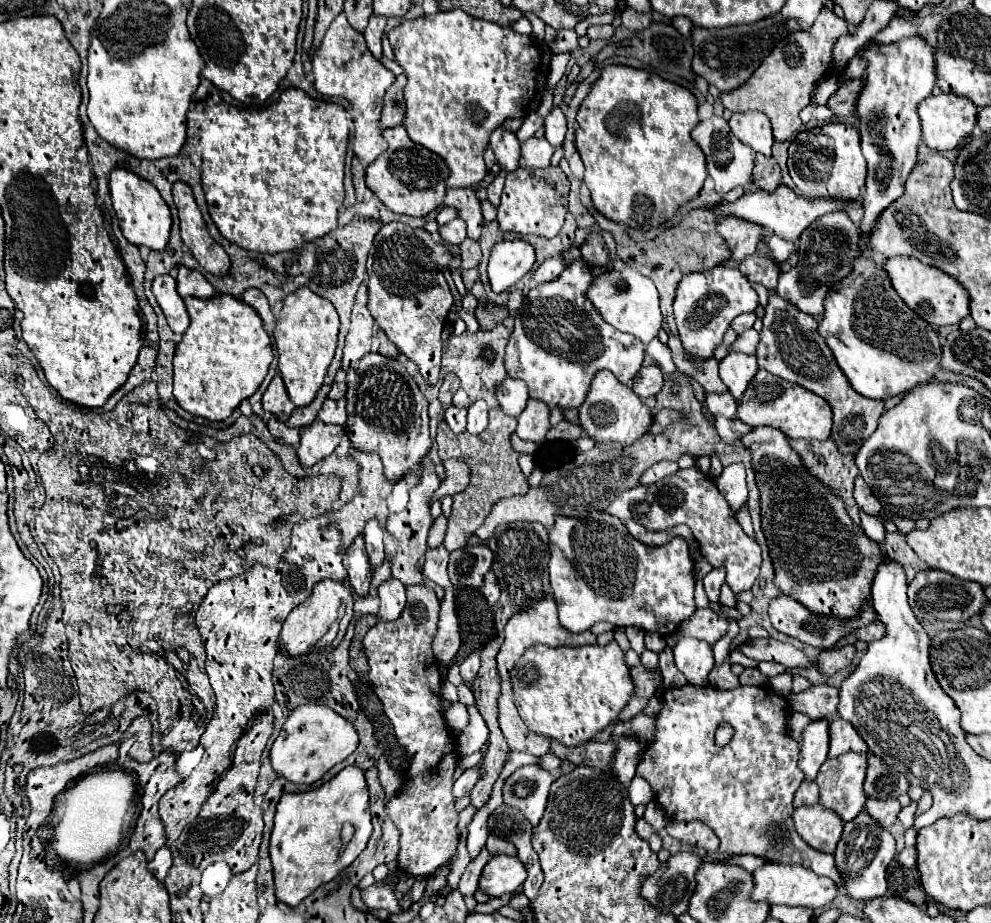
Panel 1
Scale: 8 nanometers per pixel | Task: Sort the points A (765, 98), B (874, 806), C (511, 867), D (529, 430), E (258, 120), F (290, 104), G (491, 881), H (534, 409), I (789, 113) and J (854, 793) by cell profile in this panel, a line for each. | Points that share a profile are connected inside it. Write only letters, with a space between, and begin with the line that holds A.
A I
B
C G
D H
E F
J

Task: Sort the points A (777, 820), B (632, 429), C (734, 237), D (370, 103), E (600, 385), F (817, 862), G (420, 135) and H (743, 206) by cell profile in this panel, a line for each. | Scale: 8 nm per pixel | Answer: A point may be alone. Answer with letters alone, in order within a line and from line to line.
A F
B E
C
D
G
H

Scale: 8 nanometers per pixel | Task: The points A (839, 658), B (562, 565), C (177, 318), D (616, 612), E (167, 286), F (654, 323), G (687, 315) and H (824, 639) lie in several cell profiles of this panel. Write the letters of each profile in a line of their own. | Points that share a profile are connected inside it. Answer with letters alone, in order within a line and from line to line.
A
B D
C E
F
G
H

